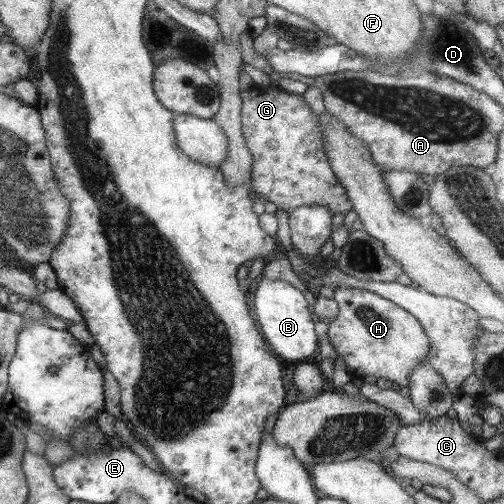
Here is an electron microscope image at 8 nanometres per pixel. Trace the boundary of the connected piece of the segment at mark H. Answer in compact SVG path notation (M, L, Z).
M340 286L333 291L332 299L338 309L336 317L328 324L327 338L328 342L333 345L337 356L343 360L348 375L385 378L385 380L390 380L396 388L399 387L401 391L405 392L409 384L407 380L409 373L425 361L430 348L419 321L402 308L395 306L390 300L385 300L383 297L361 288Z

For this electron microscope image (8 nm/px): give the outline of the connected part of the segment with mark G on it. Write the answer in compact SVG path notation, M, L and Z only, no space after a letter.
M255 84L251 88L240 91L241 108L240 123L245 146L252 156L250 187L254 195L258 194L261 201L271 202L277 212L293 212L304 204L321 204L328 208L330 215L346 214L351 210L351 202L346 190L340 186L337 177L331 170L328 158L325 156L322 144L318 118L303 97L284 91L279 86L261 88Z

